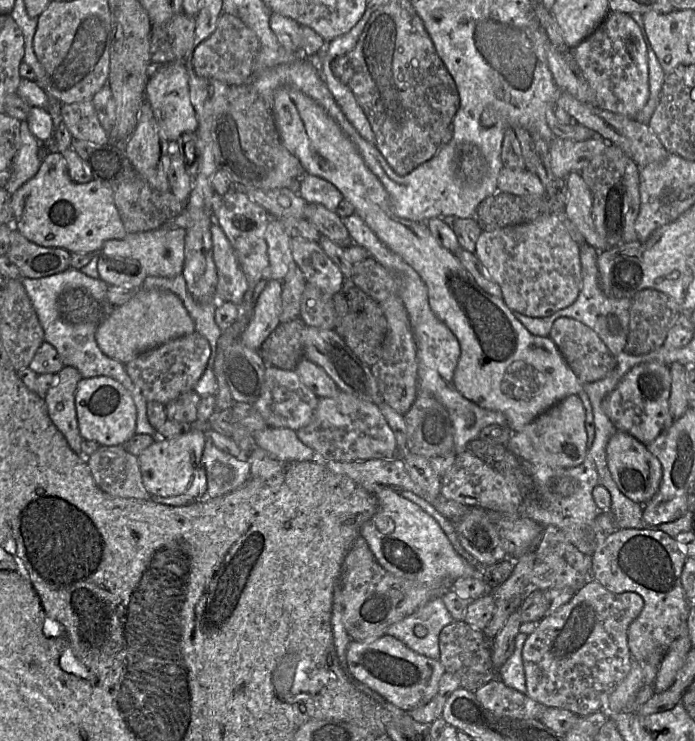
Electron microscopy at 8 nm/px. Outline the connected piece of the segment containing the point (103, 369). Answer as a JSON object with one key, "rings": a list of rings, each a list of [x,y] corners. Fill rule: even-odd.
{"rings":[[[69,266],[62,272],[40,278],[20,277],[20,282],[24,286],[28,297],[37,313],[40,324],[44,331],[44,341],[50,343],[59,354],[64,366],[77,369],[82,378],[105,376],[112,378],[122,384],[132,395],[137,410],[136,434],[147,434],[157,440],[157,432],[151,426],[147,418],[147,402],[141,390],[132,382],[125,370],[125,365],[121,362],[106,356],[98,347],[95,339],[97,327],[116,308],[107,300],[108,284],[101,278],[92,278],[82,273],[79,269]],[[84,289],[92,295],[100,304],[98,312],[99,322],[88,322],[82,324],[72,324],[62,319],[57,299],[66,290]]]}

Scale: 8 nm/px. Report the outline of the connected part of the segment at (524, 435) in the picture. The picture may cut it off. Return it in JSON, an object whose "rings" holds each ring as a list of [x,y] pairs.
{"rings":[[[570,395],[547,409],[513,435],[507,448],[520,460],[550,468],[579,466],[588,454],[588,435],[585,427],[586,413],[579,395]]]}

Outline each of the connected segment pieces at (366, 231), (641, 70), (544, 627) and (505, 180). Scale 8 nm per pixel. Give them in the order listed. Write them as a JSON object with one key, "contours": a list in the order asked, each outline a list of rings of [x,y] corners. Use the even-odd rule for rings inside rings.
{"contours":[[[[356,212],[342,220],[352,242],[364,247],[369,255],[401,278],[400,296],[417,344],[418,389],[431,395],[446,408],[453,427],[455,454],[467,451],[469,442],[479,438],[483,428],[492,424],[507,425],[507,419],[502,412],[479,407],[466,399],[455,387],[453,377],[460,357],[459,341],[431,310],[426,284],[418,272],[394,253]]],[[[613,12],[574,48],[575,61],[594,91],[597,107],[636,119],[650,97],[648,43],[629,14]]],[[[595,580],[588,582],[556,612],[544,616],[528,635],[522,649],[526,694],[546,707],[569,710],[579,717],[603,711],[609,695],[630,670],[632,655],[628,646],[628,628],[643,605],[643,598],[635,592],[616,594]]],[[[506,167],[499,174],[497,188],[501,192],[520,196],[543,196],[546,191],[537,174],[527,169],[514,170]]]]}

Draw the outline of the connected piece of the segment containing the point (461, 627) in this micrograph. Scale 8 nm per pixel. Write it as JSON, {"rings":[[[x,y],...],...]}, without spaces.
{"rings":[[[453,621],[446,625],[439,634],[439,661],[445,668],[445,672],[451,673],[459,678],[461,688],[475,691],[496,676],[492,664],[491,649],[488,638],[483,631],[473,628],[465,621]]]}

